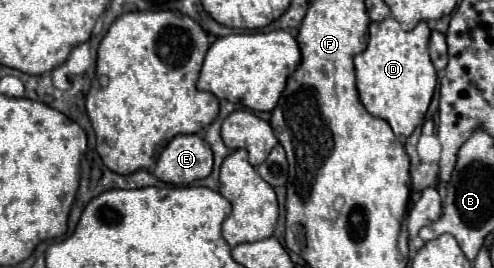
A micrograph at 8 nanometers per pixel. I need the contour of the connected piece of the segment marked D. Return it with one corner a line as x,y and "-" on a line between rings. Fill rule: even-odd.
395,18
371,22
367,50
355,56
361,104
371,116
387,120
397,136
409,136
423,122
437,86
437,74
427,50
429,34
427,22
419,22
411,32
405,32

